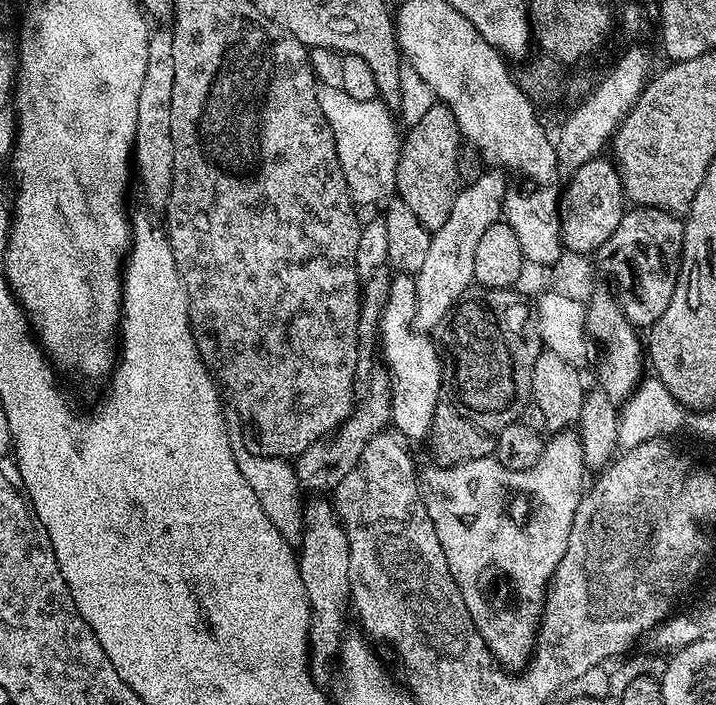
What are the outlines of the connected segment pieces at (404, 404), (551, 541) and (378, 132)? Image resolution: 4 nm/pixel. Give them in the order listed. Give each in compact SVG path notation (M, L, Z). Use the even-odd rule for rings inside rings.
M396 274L388 284L388 297L385 298L384 313L380 316L380 340L384 343L384 360L388 363L386 375L392 390L392 423L401 437L409 436L412 440L423 441L432 428L432 419L436 413L436 405L442 400L442 356L437 345L432 344L427 335L416 331L414 316L416 314L416 277L412 274Z
M565 430L547 437L538 465L540 512L530 513L525 520L516 517L516 511L520 508L519 498L504 496L505 473L500 470L487 472L484 466L484 460L469 460L459 466L437 467L436 488L423 489L424 505L428 507L428 513L436 527L438 542L442 542L448 572L454 578L466 610L478 634L482 634L493 661L505 670L520 670L527 665L532 649L536 647L536 629L544 610L544 597L548 595L558 562L562 562L562 554L566 554L574 510L578 510L578 502L586 488L580 433Z
M324 86L320 88L318 102L322 106L322 114L326 114L326 122L330 122L330 130L334 134L334 142L338 150L338 162L342 162L344 177L348 183L348 193L352 195L357 205L376 204L387 201L396 190L396 171L402 143L402 132L396 129L393 109L383 100L359 100L350 98L339 86Z

